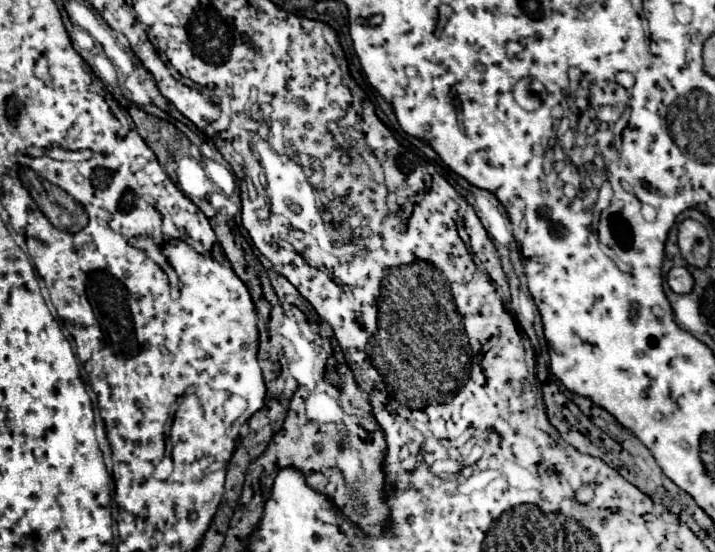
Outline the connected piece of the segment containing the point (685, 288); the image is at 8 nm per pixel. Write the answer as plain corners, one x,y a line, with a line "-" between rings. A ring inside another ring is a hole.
674,266
668,272
668,286
676,292
676,294
686,294
692,290
694,286
694,278
692,274
684,268
684,266

